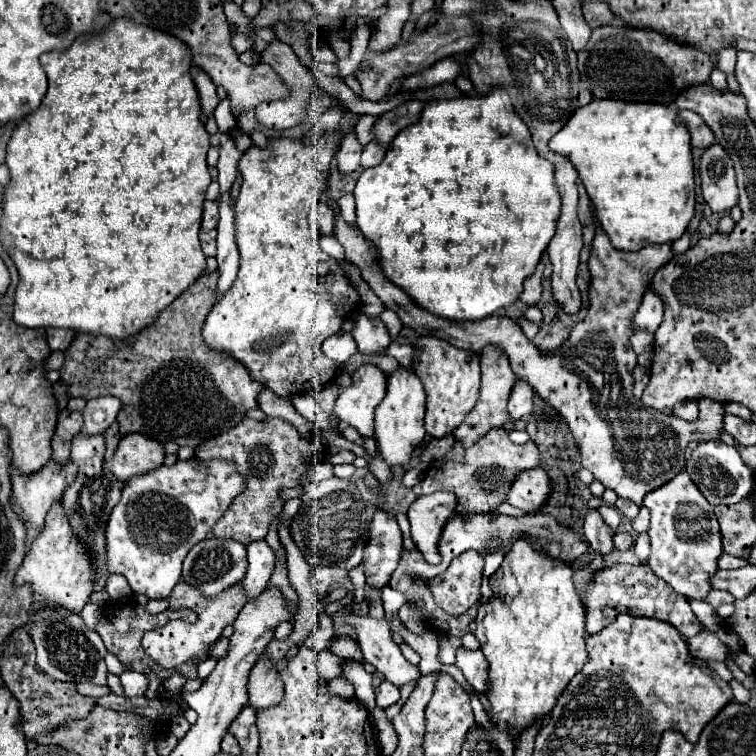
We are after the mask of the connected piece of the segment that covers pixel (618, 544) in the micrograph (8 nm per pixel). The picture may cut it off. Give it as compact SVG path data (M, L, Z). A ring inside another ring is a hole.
M615 533L613 535L613 543L615 543L615 549L623 553L623 551L627 551L627 549L633 547L633 537L627 535L627 533Z

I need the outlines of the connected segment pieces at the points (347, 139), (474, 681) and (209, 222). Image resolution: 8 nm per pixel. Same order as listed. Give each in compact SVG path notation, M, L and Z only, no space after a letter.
M349 131L349 133L343 137L341 147L339 147L337 155L335 155L339 173L343 173L343 175L355 173L355 171L359 169L359 157L361 157L361 145L359 145L359 141L355 139L355 133Z
M461 647L457 651L457 663L455 663L465 679L477 689L477 693L485 693L487 691L487 685L489 685L489 679L487 679L487 673L489 673L489 663L485 659L485 655L481 655L481 651L469 651L465 647Z
M205 201L205 209L203 209L203 231L211 231L217 227L219 221L219 203L217 201Z

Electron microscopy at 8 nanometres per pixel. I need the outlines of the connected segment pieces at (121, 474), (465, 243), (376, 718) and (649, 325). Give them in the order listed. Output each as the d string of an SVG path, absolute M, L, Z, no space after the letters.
M135 433L121 437L113 459L105 461L103 467L105 471L113 473L121 483L125 483L135 475L143 475L157 469L159 465L163 465L163 459L165 447L161 441Z
M493 87L485 95L461 95L455 99L431 99L425 103L419 121L407 125L397 133L397 137L391 141L391 147L387 149L383 161L373 167L365 169L355 185L355 203L357 203L357 225L361 233L367 235L369 241L375 243L377 253L379 253L379 263L385 275L399 285L403 291L407 291L421 307L429 309L433 315L441 315L445 319L453 321L475 321L475 319L485 319L499 309L511 307L521 291L523 291L523 281L527 275L531 275L541 259L541 253L545 251L549 239L555 233L559 215L561 215L561 197L559 189L555 185L555 169L549 161L537 155L533 143L531 143L531 133L527 125L521 121L521 117L515 113L509 95L503 87Z
M375 707L371 711L371 723L375 727L375 735L377 735L381 755L391 755L397 749L397 743L399 743L393 721L387 719L387 715L385 715L385 711L381 707Z
M647 291L643 295L643 301L637 309L637 313L633 315L633 333L637 331L649 331L655 333L657 327L663 321L663 305L661 299L657 299L657 295L653 291Z

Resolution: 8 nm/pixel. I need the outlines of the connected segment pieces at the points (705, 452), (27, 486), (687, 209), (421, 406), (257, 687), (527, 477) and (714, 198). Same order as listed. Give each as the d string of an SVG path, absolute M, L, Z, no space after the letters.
M723 441L699 443L697 449L691 453L691 457L687 459L685 471L711 505L739 503L745 495L749 495L753 487L753 471L743 463L739 451L731 445L725 445Z
M53 459L49 463L45 463L45 467L41 467L41 471L35 471L35 475L25 475L21 471L17 471L17 467L11 469L11 481L13 481L13 499L17 499L21 513L19 517L23 519L27 529L37 529L41 531L43 523L45 523L45 515L49 511L49 507L61 499L65 487L71 485L73 477L77 475L77 465L73 461L67 461L65 465L57 465Z
M595 99L589 105L579 107L565 127L549 141L553 151L565 155L577 167L601 229L619 251L639 251L651 243L671 243L685 233L695 213L691 139L687 127L675 123L675 115L675 109L657 103Z
M399 369L393 375L389 375L387 395L375 409L375 439L379 455L389 467L403 467L411 463L415 447L425 437L423 415L425 415L425 391L421 387L421 381L413 375L413 371Z
M261 657L249 675L249 705L255 709L265 709L283 699L283 681L275 669L275 663Z
M533 467L521 471L521 475L515 477L507 493L507 503L523 509L525 513L533 513L539 507L543 507L549 493L551 493L551 481L547 473L541 467Z
M719 143L707 147L699 159L699 177L705 203L711 211L729 211L737 203L737 181L729 155Z

